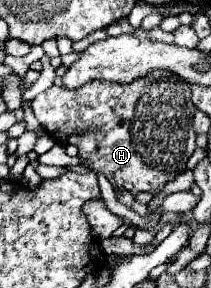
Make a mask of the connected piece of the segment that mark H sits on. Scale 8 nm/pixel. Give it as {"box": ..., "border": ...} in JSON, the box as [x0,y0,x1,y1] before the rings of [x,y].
{"box":[31,73,195,195],"border":[[[151,73],[151,77],[141,77],[139,81],[131,81],[131,83],[93,83],[91,87],[89,87],[89,83],[87,83],[87,85],[81,85],[81,87],[77,87],[77,89],[65,89],[65,87],[53,85],[53,87],[49,87],[47,91],[39,93],[39,95],[33,99],[31,105],[33,105],[33,113],[35,113],[37,121],[41,123],[41,127],[45,127],[47,133],[53,135],[57,143],[61,143],[61,145],[69,145],[69,143],[77,145],[79,157],[83,159],[83,165],[91,167],[91,169],[97,171],[97,173],[103,173],[115,189],[127,189],[127,191],[131,191],[133,195],[137,195],[137,193],[141,193],[141,191],[149,191],[149,193],[153,193],[153,195],[159,193],[159,189],[161,189],[167,181],[173,181],[181,171],[185,171],[187,159],[189,159],[189,155],[191,155],[193,149],[195,149],[195,129],[193,129],[195,105],[193,105],[193,101],[191,101],[191,87],[189,87],[185,81],[179,81],[179,77],[175,77],[173,73]]]}

